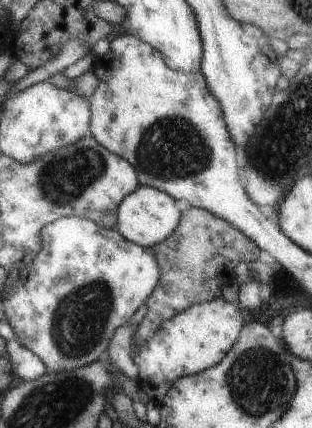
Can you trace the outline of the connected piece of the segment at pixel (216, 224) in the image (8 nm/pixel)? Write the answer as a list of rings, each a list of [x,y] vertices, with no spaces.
[[[185,205],[175,231],[150,250],[160,269],[159,283],[145,300],[147,311],[133,334],[131,357],[135,346],[149,341],[164,321],[190,305],[221,298],[222,281],[228,279],[230,270],[239,262],[253,263],[260,252],[259,246],[231,222],[207,210]]]

